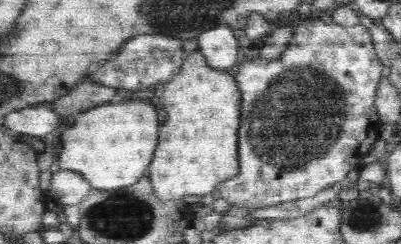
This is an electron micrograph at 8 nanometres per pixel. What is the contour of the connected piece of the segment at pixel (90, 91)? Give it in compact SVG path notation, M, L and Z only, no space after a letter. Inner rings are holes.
M83 77L75 87L71 87L69 93L52 102L51 108L62 118L71 120L88 109L116 100L115 97L117 88Z

